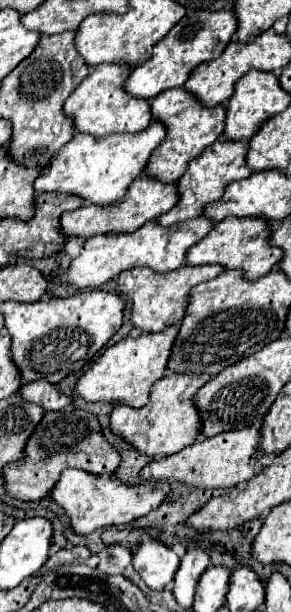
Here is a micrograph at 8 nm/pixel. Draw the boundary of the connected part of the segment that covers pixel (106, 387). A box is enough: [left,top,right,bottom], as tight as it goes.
[75,327,177,407]

